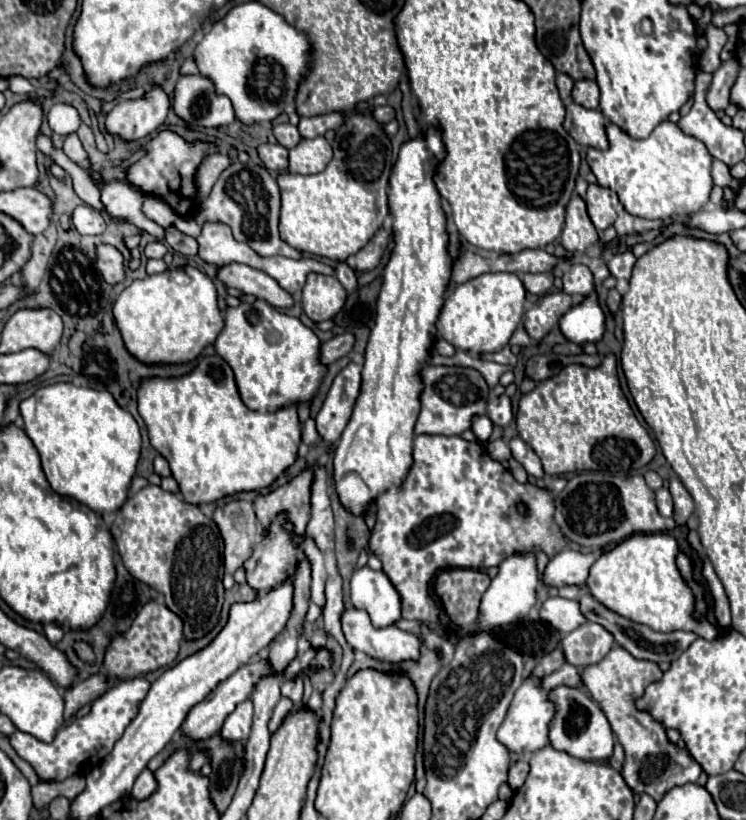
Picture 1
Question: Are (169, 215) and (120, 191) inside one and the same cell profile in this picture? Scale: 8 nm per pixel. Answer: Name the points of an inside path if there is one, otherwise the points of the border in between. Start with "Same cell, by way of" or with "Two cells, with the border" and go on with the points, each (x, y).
Two cells, with the border (146, 195), (142, 205), (142, 211), (144, 212), (144, 215), (146, 215), (148, 219), (154, 221), (154, 223), (161, 225), (163, 228)

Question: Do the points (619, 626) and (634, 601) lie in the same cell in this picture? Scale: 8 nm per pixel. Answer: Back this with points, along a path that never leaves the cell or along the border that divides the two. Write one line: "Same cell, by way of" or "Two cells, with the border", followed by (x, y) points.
Two cells, with the border (592, 595), (610, 611), (614, 611), (614, 613), (630, 619), (630, 621), (641, 623), (654, 631), (662, 633)

